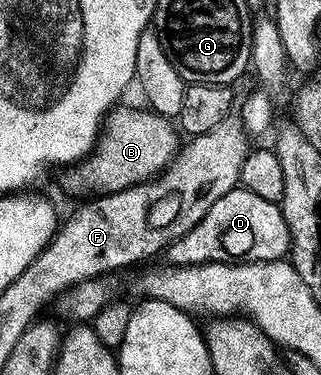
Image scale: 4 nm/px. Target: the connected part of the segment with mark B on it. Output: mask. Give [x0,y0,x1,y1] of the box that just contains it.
[63,103,181,196]

